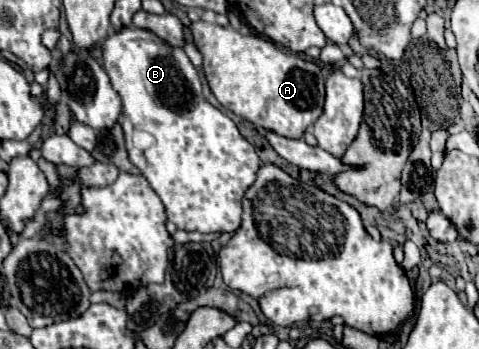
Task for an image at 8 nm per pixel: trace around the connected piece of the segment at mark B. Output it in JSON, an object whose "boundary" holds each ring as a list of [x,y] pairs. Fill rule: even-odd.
{"boundary":[[[129,25],[129,27],[123,27],[119,33],[113,33],[113,35],[109,35],[105,39],[105,43],[103,43],[103,65],[105,65],[105,71],[107,71],[109,79],[111,79],[111,85],[121,95],[121,101],[123,101],[123,111],[121,111],[119,123],[121,123],[123,133],[125,133],[125,143],[127,143],[129,159],[131,159],[131,163],[135,167],[141,169],[143,177],[149,181],[149,185],[155,189],[155,193],[163,201],[169,221],[173,221],[177,225],[177,229],[185,229],[185,231],[199,231],[199,233],[233,233],[233,231],[237,231],[239,225],[241,225],[241,201],[243,201],[243,195],[245,195],[247,187],[251,187],[251,183],[255,181],[257,171],[261,167],[261,161],[259,161],[253,145],[239,133],[237,125],[227,115],[223,115],[219,109],[215,109],[203,97],[199,73],[191,65],[191,61],[185,55],[185,51],[181,47],[171,47],[167,41],[159,39],[157,35],[153,35],[149,31],[143,31],[143,29],[137,29],[137,27]]]}

